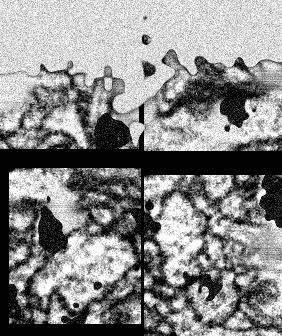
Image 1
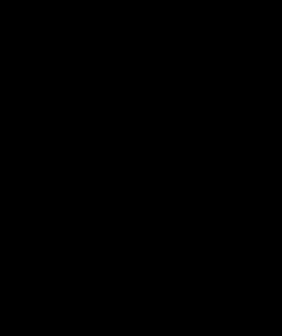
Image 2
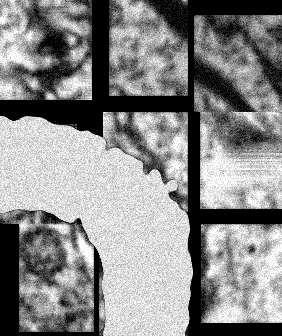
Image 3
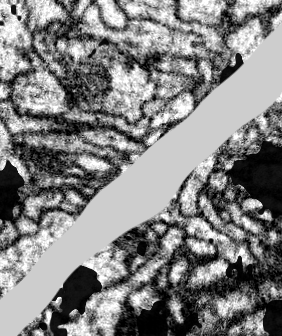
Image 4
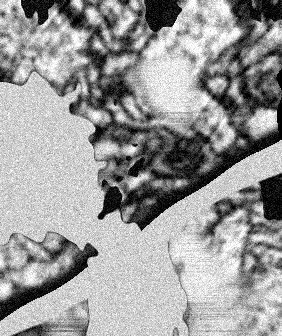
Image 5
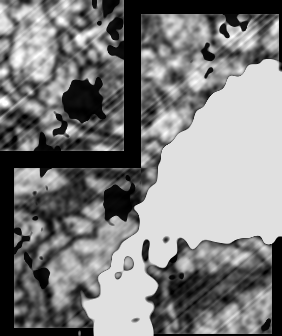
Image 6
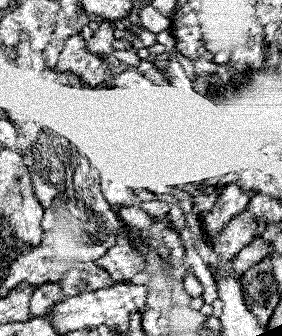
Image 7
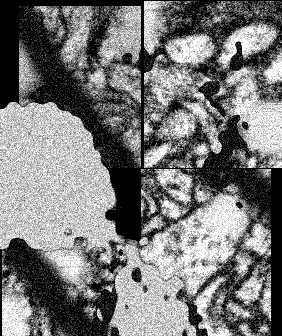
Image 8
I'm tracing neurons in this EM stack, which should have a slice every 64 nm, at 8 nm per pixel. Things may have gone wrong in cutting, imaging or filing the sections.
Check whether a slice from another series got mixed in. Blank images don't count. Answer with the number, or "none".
3

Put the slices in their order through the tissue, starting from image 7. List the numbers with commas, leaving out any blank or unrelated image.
7, 5, 8, 6, 4, 1

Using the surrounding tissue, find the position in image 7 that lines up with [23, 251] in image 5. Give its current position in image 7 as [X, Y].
[45, 41]

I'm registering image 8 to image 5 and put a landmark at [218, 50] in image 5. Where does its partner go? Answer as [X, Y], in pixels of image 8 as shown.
[153, 246]

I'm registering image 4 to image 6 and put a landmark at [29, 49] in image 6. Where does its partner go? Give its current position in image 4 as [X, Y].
[2, 56]

